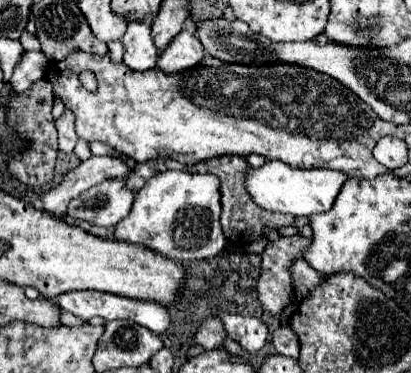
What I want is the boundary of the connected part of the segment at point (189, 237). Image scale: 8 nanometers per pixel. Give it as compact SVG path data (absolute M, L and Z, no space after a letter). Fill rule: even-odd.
M165 171L151 177L149 183L135 195L129 217L115 225L113 235L121 241L145 245L173 261L209 259L225 251L227 241L221 231L221 191L213 175L187 171Z

